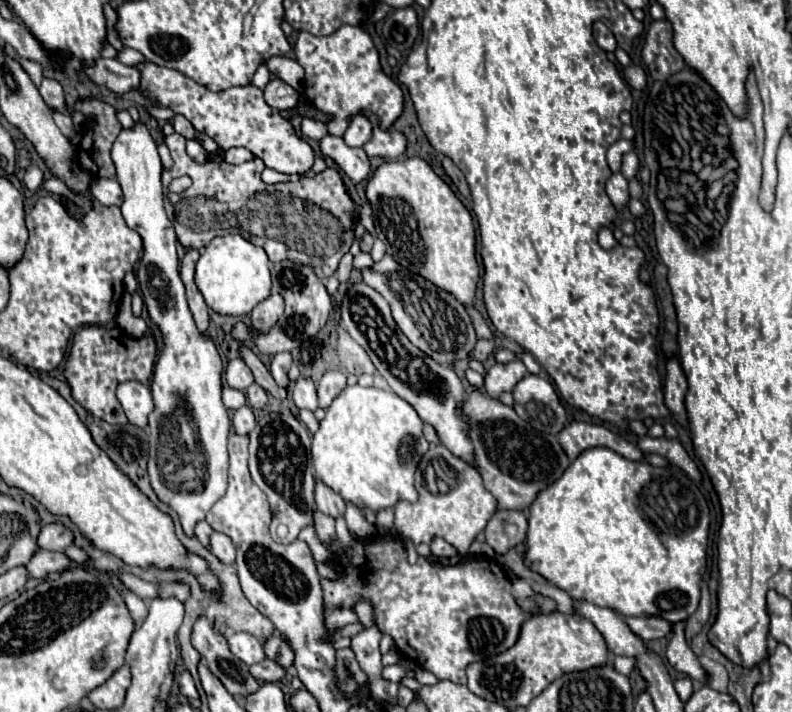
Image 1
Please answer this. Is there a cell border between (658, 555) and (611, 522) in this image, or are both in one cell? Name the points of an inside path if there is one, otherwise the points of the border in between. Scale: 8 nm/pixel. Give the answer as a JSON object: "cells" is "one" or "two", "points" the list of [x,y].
{"cells":"one","points":[[651,537],[637,523],[626,532],[617,534]]}

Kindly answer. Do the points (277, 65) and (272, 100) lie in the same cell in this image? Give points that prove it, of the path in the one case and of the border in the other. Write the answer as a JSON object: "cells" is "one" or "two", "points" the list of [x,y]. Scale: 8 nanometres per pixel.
{"cells":"two","points":[[272,77],[280,78],[280,80],[283,80],[286,84],[300,92]]}

